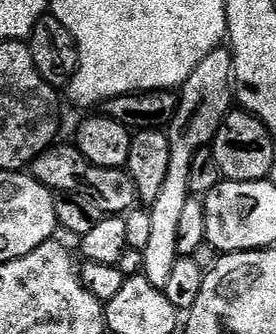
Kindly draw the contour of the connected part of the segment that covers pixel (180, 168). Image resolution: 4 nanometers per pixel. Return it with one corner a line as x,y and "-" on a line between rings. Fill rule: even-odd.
218,47
193,69
188,80
180,88
177,112
166,128
171,145
167,178
164,179
162,191
149,205
148,209
152,216
151,235
146,249
142,251
143,274
153,287
162,290
166,288
173,265
180,256
176,248
177,225
181,219
182,209
191,197
188,177
189,169
192,168
192,157
213,143
220,124
233,107
233,67
233,54
229,47

